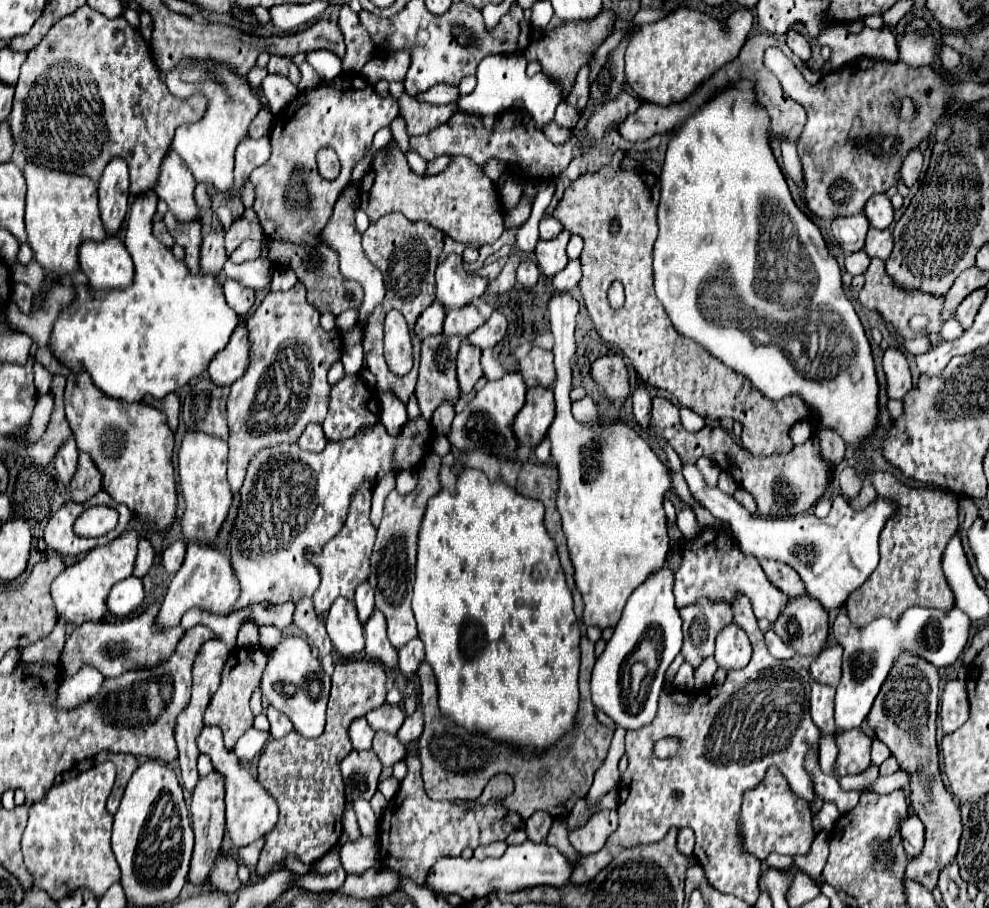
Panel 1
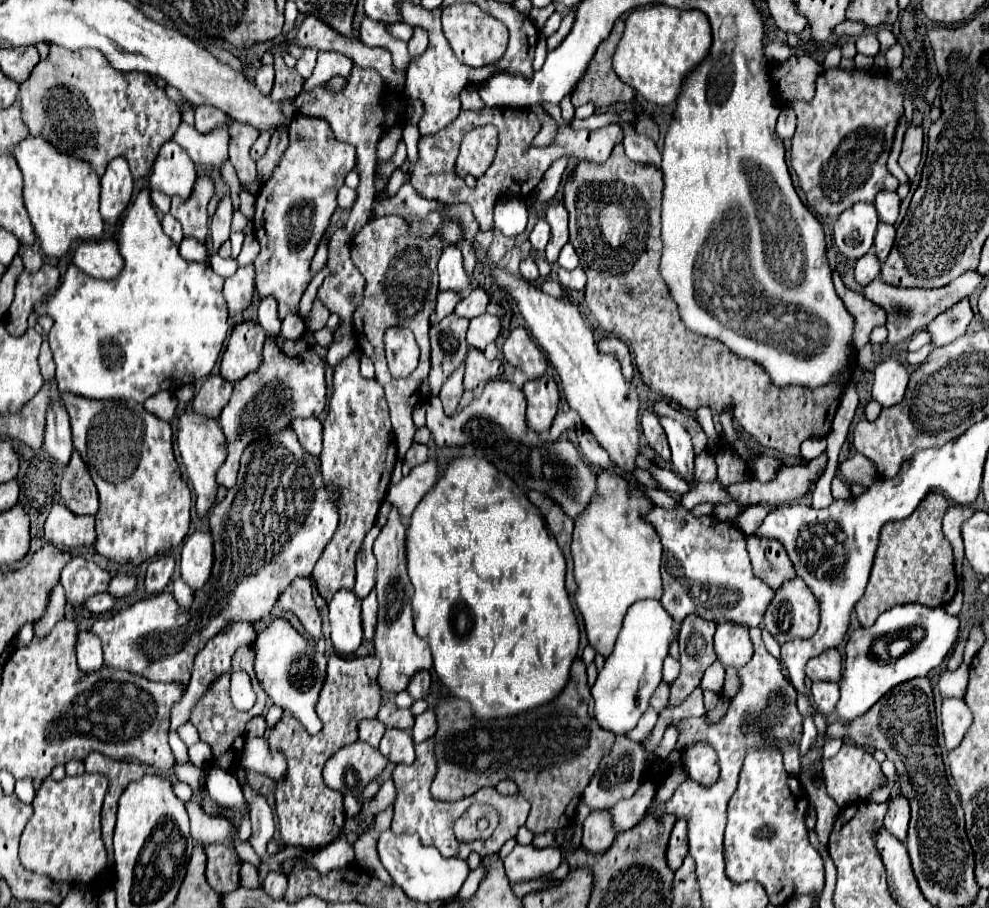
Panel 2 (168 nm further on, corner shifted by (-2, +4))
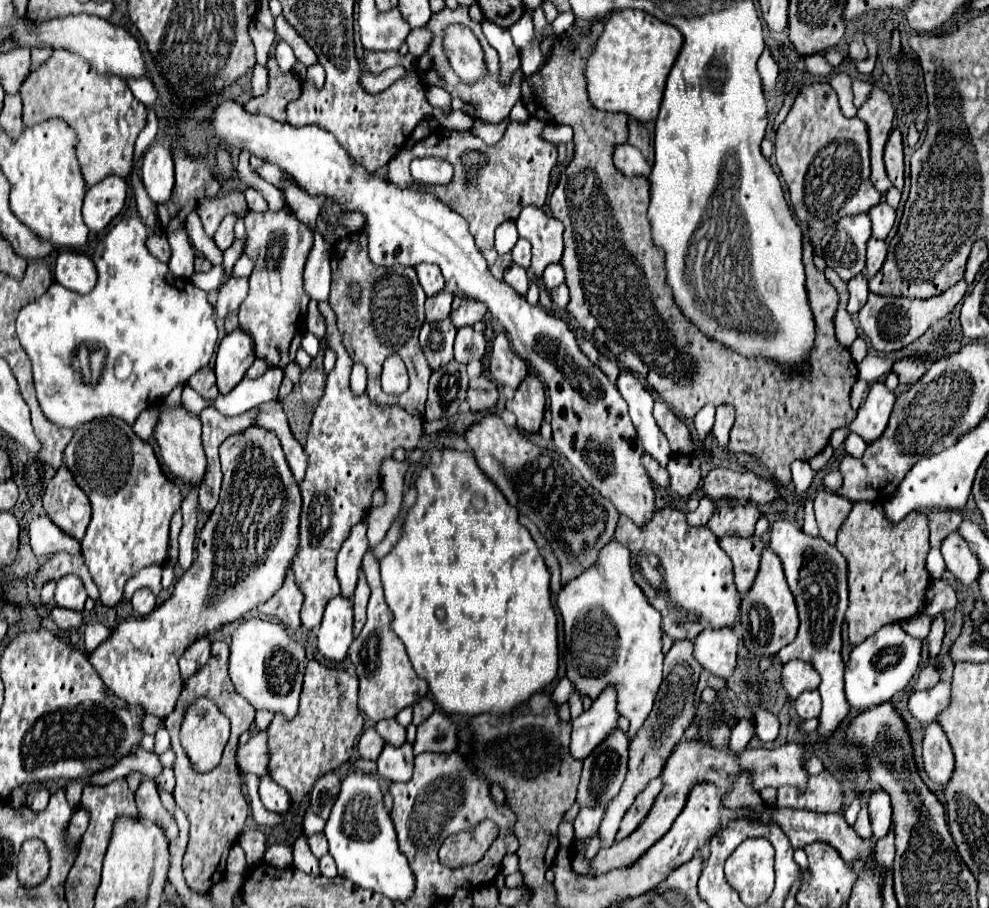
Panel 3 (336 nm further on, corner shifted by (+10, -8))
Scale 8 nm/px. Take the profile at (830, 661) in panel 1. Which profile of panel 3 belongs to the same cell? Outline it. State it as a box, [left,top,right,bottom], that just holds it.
[782,661,820,699]

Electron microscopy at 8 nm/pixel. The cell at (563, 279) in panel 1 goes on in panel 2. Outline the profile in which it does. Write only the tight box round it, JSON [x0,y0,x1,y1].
[558,267,586,291]

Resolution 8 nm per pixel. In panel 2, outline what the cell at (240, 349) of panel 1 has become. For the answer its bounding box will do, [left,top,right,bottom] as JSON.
[220,321,266,383]

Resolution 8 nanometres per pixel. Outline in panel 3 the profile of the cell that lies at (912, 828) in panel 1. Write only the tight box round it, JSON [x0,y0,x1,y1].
[868,791,892,841]

